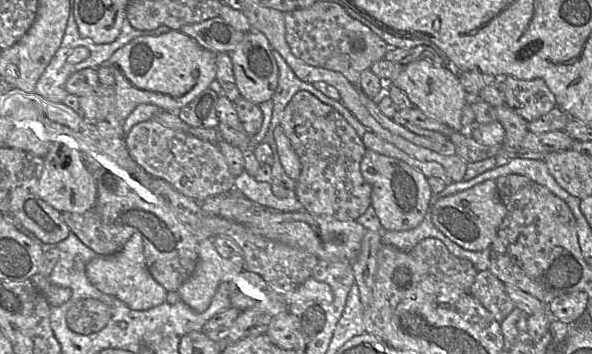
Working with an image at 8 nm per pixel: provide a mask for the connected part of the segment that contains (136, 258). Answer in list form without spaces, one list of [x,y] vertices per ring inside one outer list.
[[[133,234],[123,249],[111,255],[97,255],[85,267],[91,284],[99,291],[112,295],[133,310],[149,310],[166,301],[168,291],[150,274],[144,256],[141,234]]]

